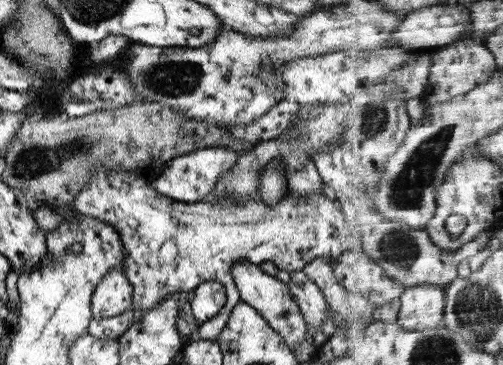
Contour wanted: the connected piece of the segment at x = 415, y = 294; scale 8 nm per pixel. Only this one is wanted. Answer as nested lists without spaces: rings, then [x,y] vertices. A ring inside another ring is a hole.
[[[433,284],[407,288],[402,297],[398,322],[409,331],[430,330],[443,323],[447,290]]]

